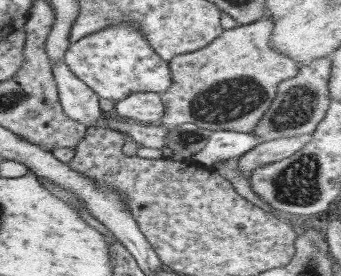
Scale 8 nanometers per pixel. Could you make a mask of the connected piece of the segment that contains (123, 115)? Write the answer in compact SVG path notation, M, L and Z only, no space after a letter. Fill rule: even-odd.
M154 92L133 93L114 102L114 110L120 119L141 125L158 123L165 114L160 95Z

